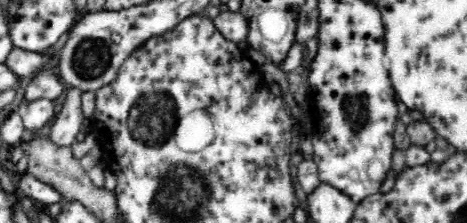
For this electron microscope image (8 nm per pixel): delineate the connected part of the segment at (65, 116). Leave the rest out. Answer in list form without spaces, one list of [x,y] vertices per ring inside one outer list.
[[[68,87],[65,93],[65,99],[63,99],[63,107],[58,111],[57,117],[55,117],[55,123],[51,125],[51,133],[49,138],[59,146],[70,146],[76,141],[75,136],[79,133],[81,125],[85,117],[83,116],[83,109],[81,108],[81,95],[83,90],[78,87]]]

